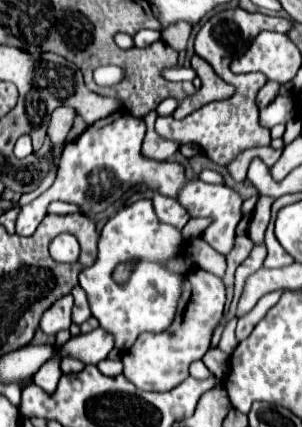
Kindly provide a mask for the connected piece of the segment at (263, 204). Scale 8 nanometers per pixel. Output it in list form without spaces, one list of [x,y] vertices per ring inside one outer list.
[[[260,197],[258,203],[256,203],[256,209],[254,209],[254,217],[252,217],[252,225],[250,225],[250,239],[254,243],[262,243],[264,241],[264,231],[270,223],[270,205],[272,205],[274,199],[270,197]]]

